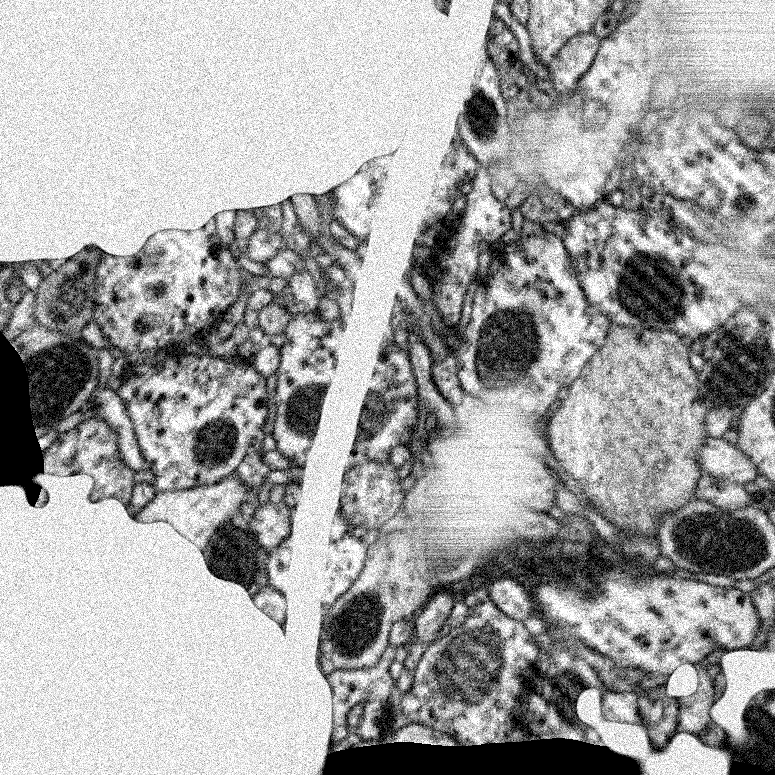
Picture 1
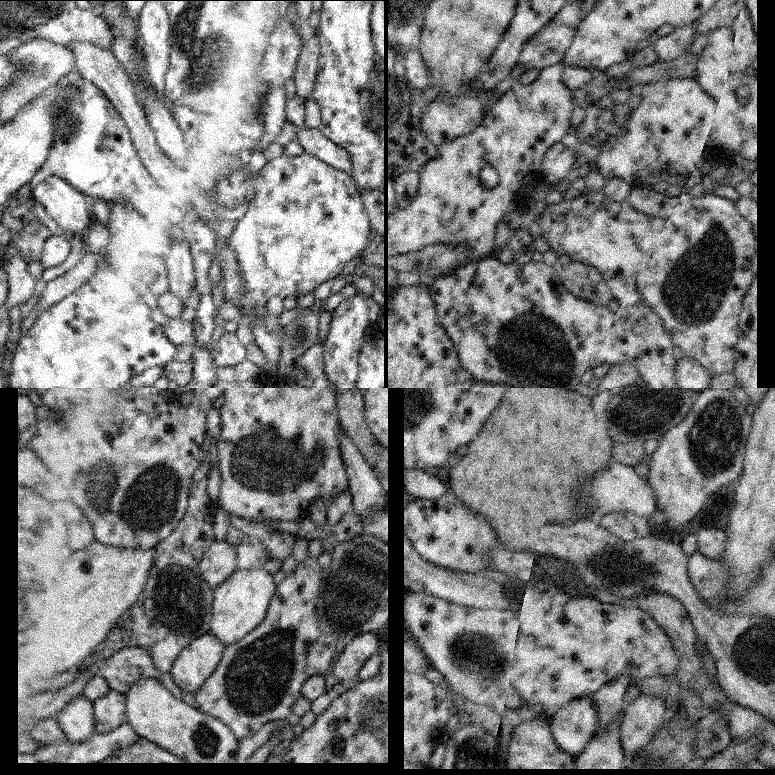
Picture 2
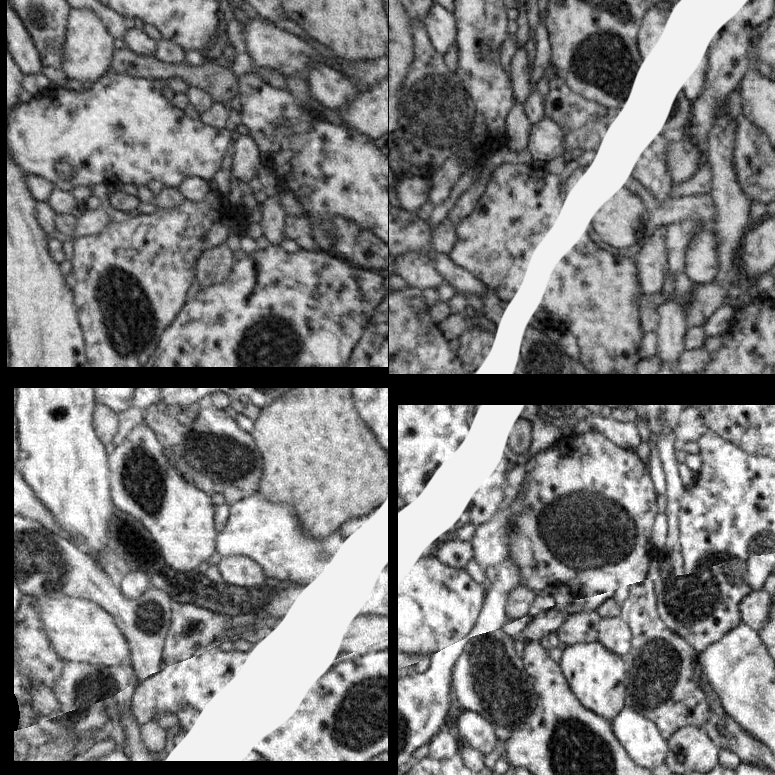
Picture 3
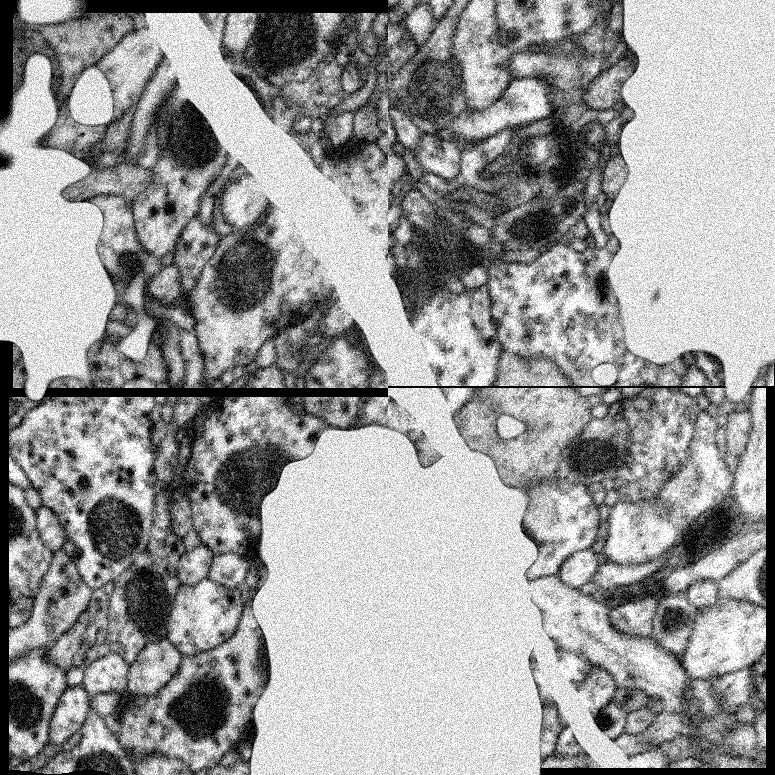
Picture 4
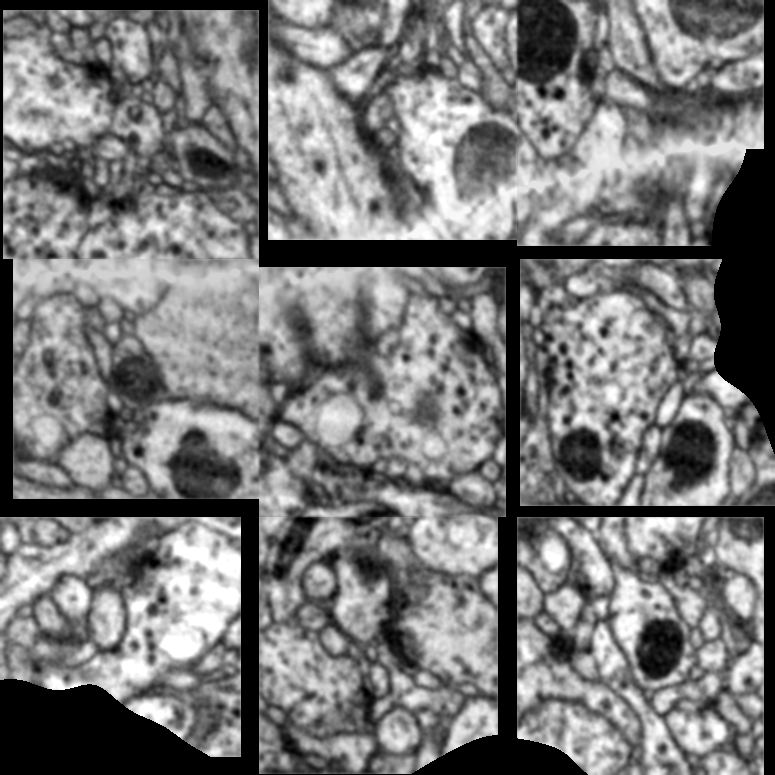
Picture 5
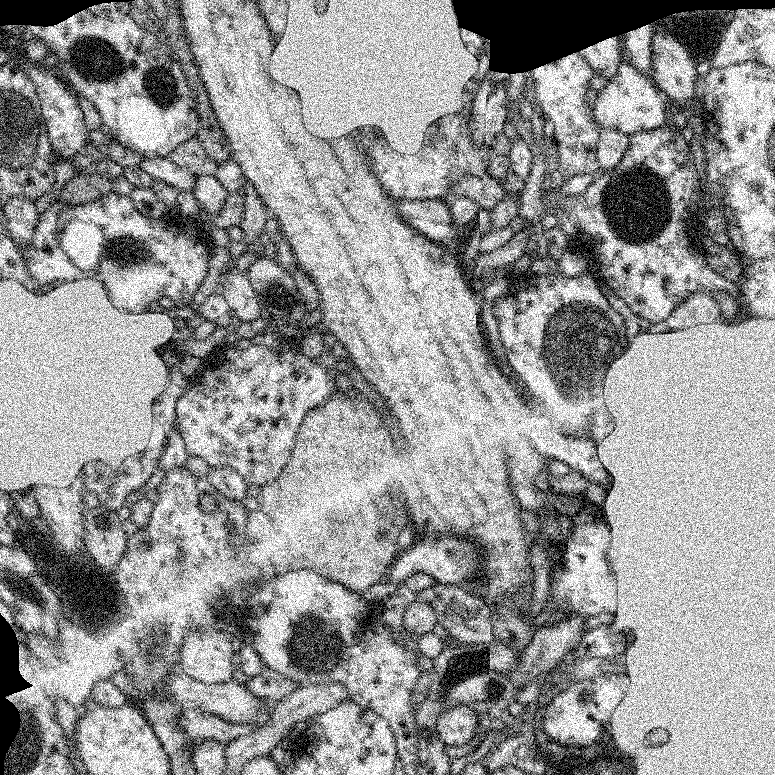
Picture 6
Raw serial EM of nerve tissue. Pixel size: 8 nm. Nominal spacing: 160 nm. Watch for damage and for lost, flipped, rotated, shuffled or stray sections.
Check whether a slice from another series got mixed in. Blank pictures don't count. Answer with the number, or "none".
none

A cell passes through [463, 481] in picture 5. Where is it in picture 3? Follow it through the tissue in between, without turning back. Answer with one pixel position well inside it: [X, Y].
[613, 634]

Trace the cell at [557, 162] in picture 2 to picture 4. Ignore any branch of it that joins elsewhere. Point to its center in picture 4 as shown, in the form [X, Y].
[619, 179]

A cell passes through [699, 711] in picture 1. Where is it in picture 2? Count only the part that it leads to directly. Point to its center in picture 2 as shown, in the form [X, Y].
[609, 702]

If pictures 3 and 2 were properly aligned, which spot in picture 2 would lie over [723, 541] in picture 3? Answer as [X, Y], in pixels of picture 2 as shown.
[141, 470]

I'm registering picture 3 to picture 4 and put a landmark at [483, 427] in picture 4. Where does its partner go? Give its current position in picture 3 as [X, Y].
[361, 445]

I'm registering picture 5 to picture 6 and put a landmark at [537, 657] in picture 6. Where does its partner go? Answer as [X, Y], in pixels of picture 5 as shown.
[412, 496]

